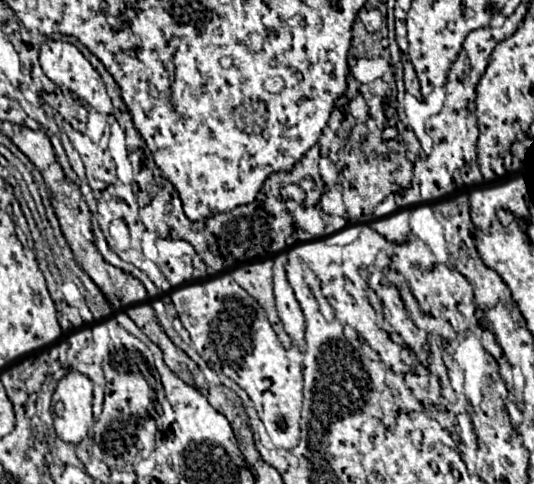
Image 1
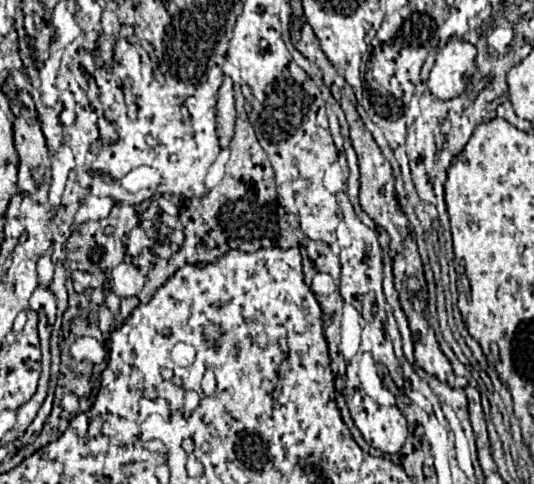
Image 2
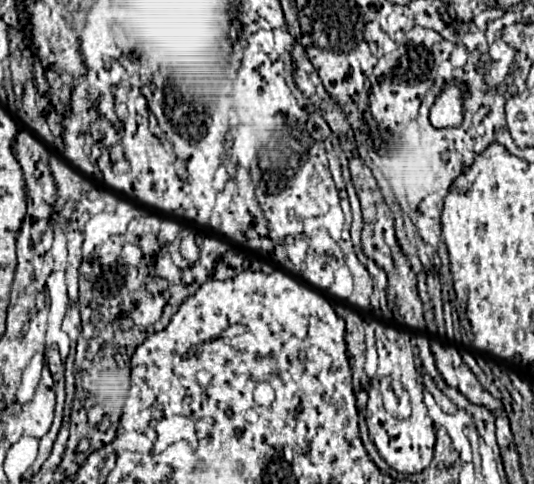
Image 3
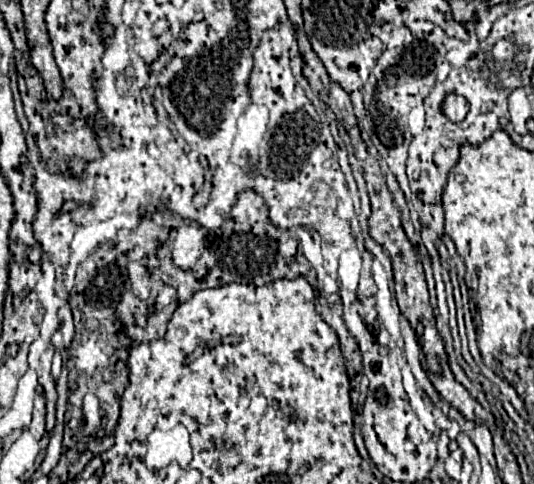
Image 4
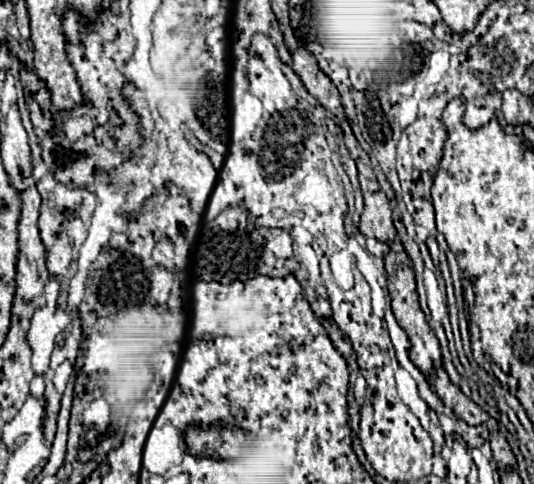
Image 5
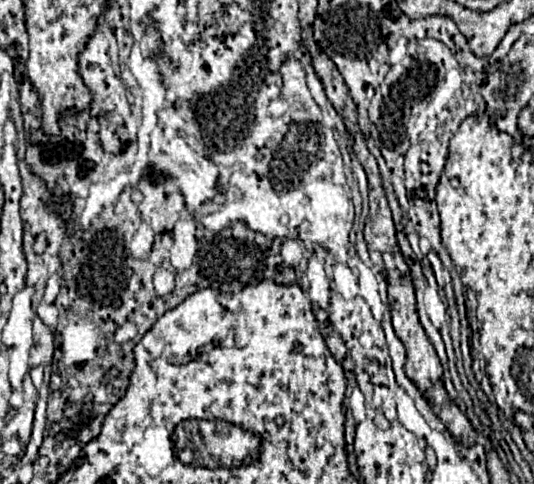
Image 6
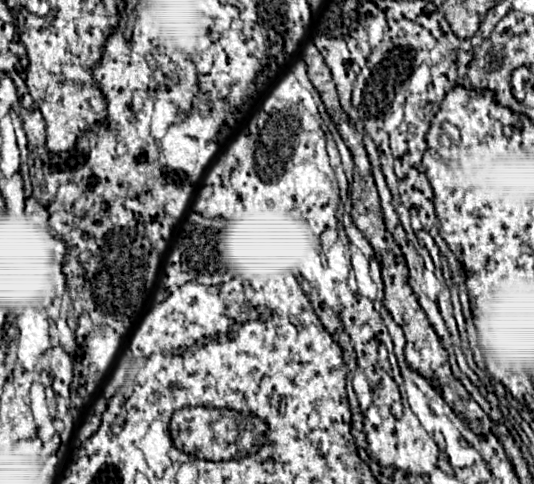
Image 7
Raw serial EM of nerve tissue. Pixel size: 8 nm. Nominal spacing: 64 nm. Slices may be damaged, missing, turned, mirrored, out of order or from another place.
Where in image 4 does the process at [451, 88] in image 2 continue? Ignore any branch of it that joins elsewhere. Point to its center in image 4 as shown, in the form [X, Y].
[456, 108]

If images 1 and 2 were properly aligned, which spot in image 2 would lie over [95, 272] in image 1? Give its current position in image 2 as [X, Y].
[401, 222]

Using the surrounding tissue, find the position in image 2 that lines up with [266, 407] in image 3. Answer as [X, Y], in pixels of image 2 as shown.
[246, 386]

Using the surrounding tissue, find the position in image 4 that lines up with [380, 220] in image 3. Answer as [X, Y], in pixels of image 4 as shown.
[386, 209]

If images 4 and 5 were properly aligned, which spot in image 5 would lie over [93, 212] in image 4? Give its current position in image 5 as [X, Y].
[106, 214]

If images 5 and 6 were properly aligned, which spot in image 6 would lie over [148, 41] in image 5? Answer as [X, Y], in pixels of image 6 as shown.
[141, 38]

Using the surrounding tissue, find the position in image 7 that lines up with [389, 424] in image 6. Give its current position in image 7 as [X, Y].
[393, 407]

